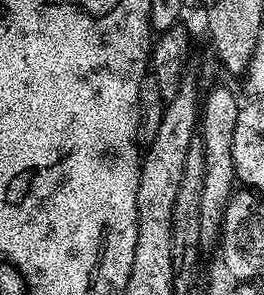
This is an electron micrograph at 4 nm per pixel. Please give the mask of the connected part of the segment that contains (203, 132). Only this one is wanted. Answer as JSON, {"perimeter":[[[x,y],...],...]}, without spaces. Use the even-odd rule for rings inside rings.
{"perimeter":[[[219,85],[208,93],[206,90],[201,101],[197,136],[202,139],[205,151],[205,183],[201,191],[201,239],[199,240],[200,246],[203,247],[214,246],[218,242],[223,212],[237,185],[233,163],[233,131],[237,131],[237,115],[240,108],[241,101],[235,98],[234,91],[227,85]]]}

